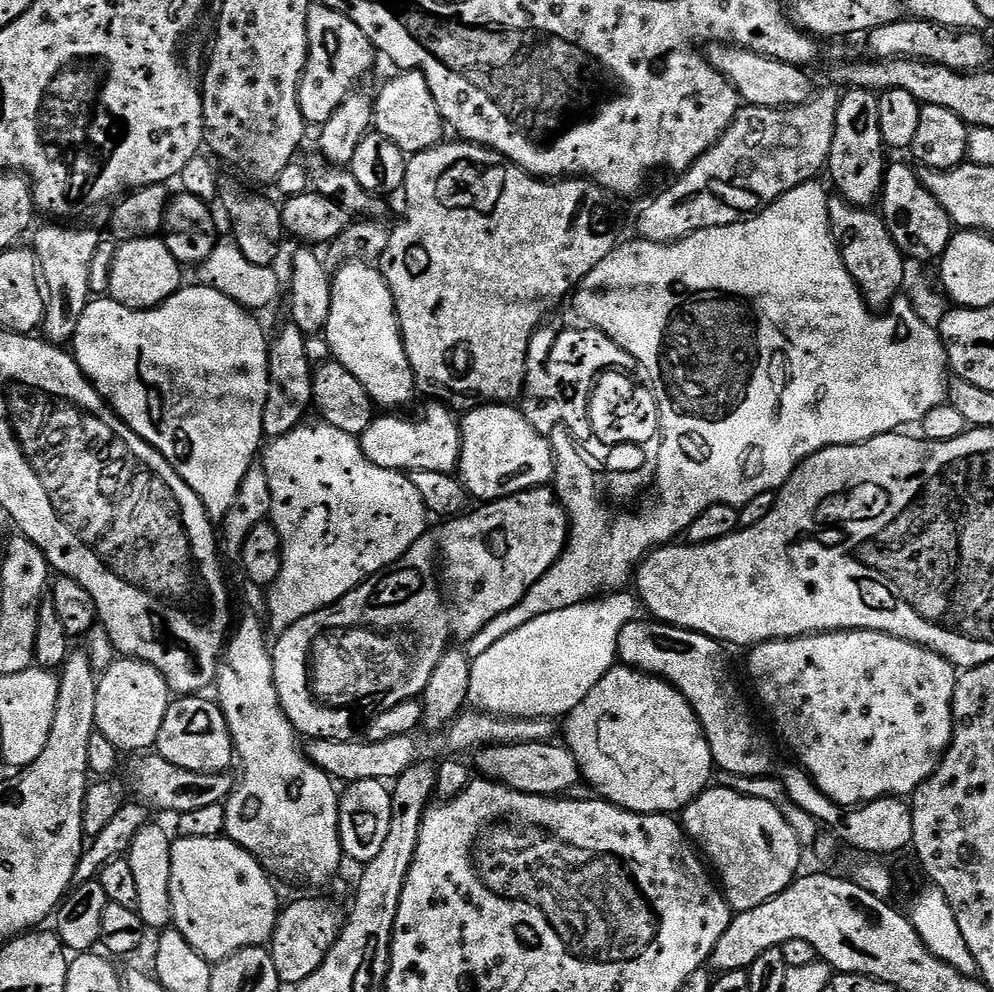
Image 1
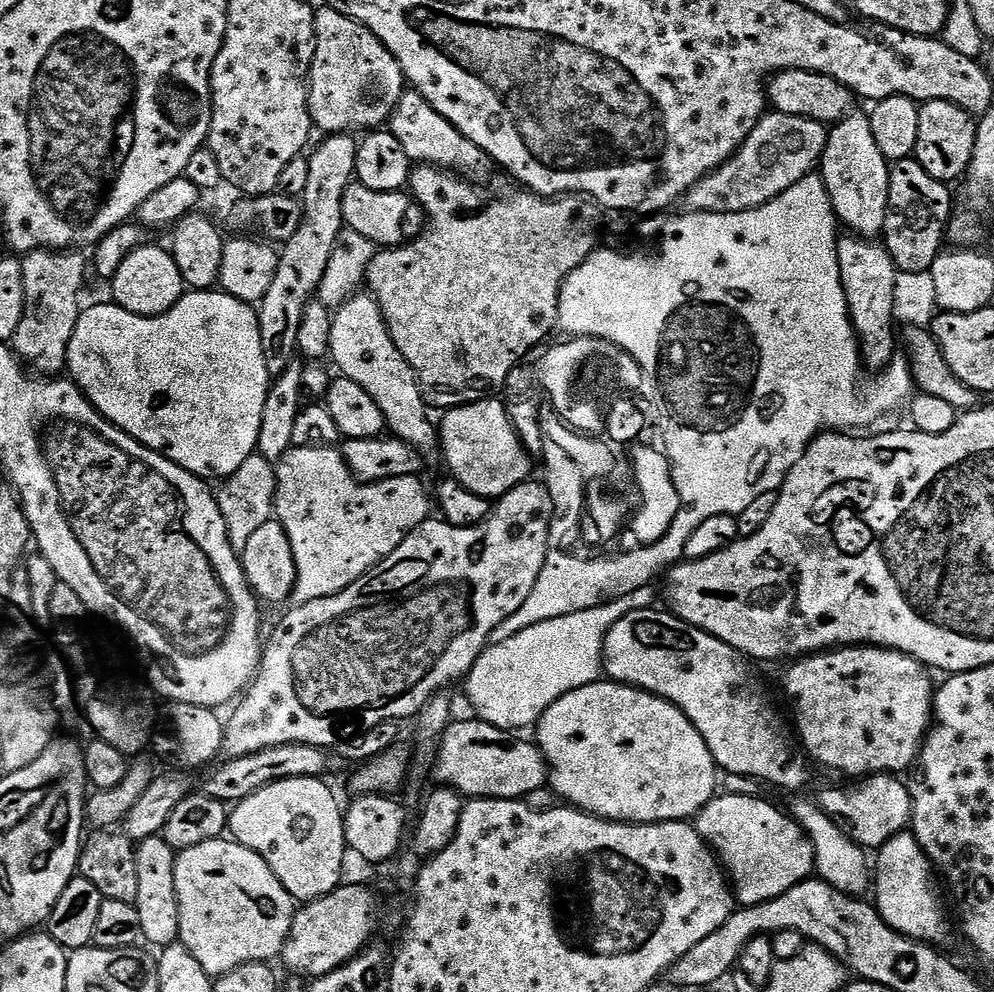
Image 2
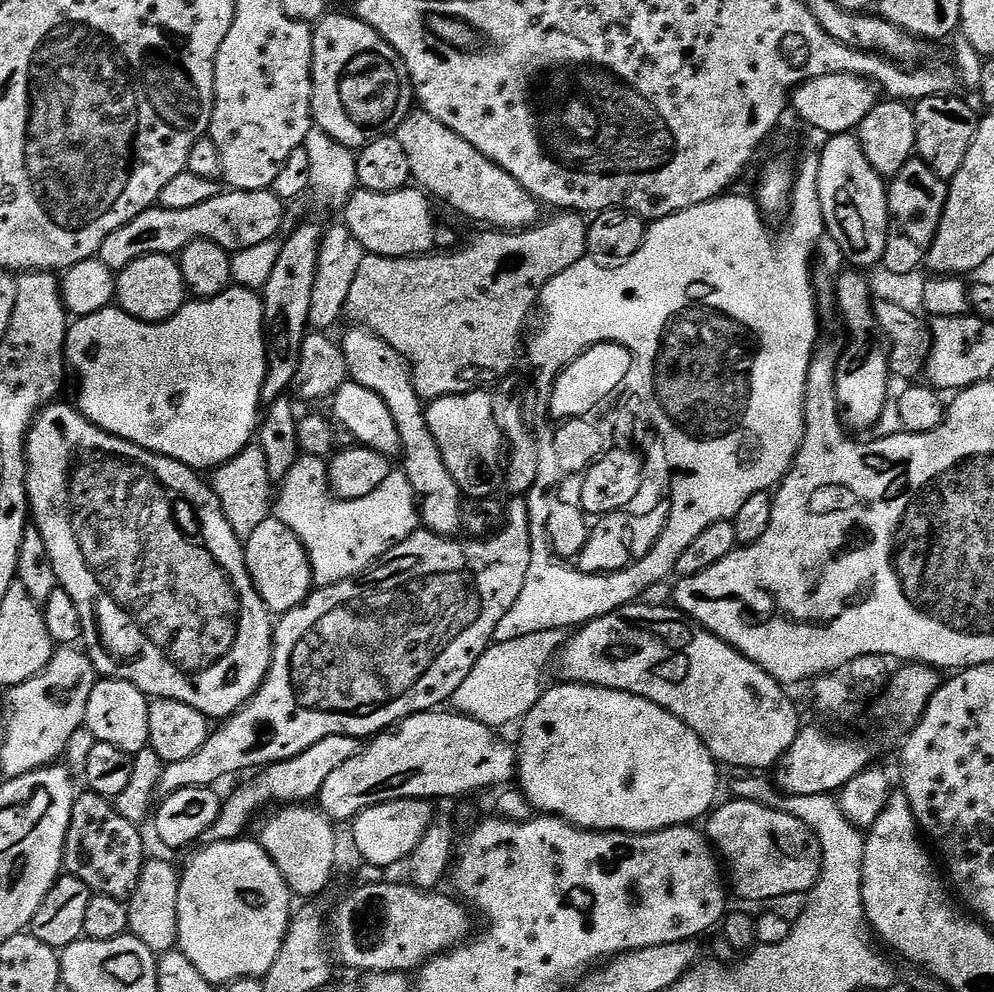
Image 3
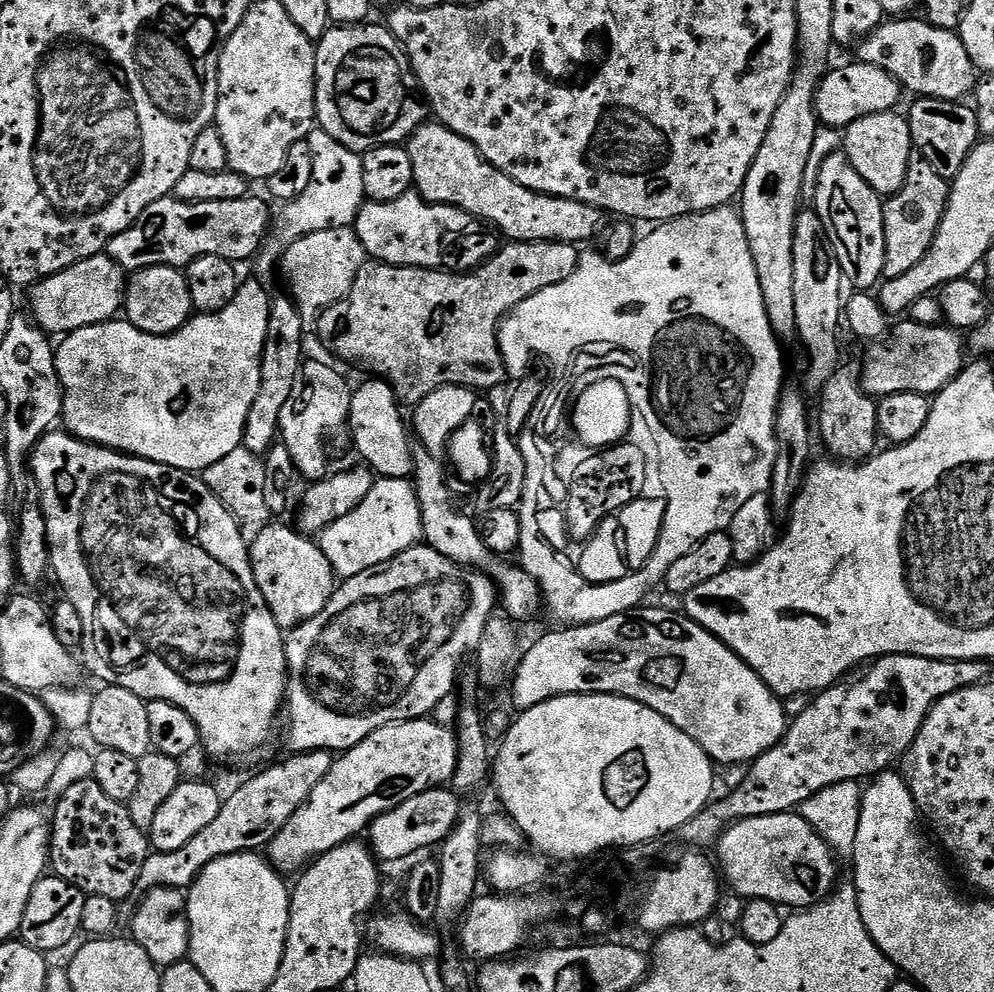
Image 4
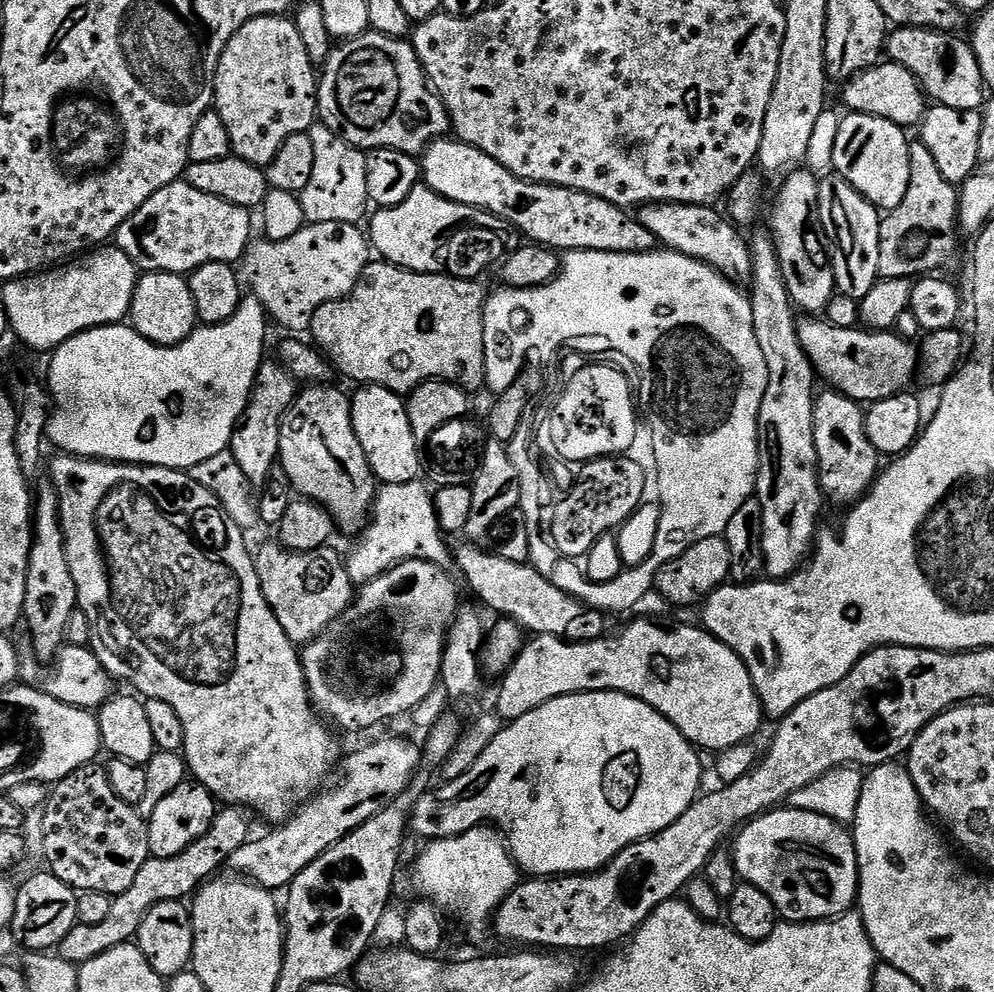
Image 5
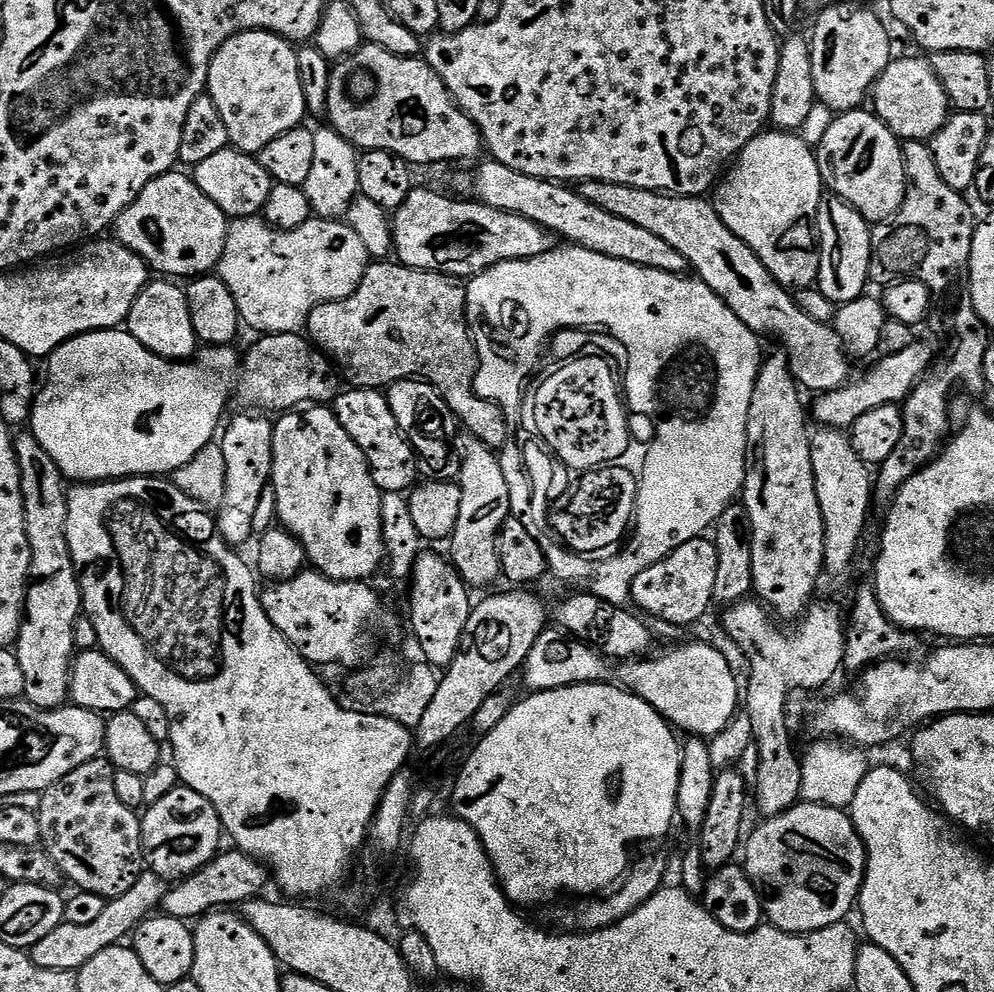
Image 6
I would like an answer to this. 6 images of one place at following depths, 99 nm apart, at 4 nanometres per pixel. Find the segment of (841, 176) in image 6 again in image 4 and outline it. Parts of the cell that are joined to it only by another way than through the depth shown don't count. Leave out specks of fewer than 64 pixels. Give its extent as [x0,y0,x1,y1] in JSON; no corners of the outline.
[842,111,914,197]

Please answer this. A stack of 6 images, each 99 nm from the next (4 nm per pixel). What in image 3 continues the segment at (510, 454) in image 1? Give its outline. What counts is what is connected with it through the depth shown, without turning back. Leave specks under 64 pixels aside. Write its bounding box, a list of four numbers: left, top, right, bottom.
[424,390,506,497]

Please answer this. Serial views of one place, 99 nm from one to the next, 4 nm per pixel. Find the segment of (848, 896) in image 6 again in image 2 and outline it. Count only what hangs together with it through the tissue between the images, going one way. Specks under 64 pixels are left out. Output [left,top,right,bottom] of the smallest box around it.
[694,794,816,906]

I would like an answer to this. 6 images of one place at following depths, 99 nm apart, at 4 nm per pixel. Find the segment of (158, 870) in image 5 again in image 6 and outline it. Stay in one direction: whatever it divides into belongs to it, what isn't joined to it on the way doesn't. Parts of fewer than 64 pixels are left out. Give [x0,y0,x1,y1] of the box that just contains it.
[30,870,170,973]

